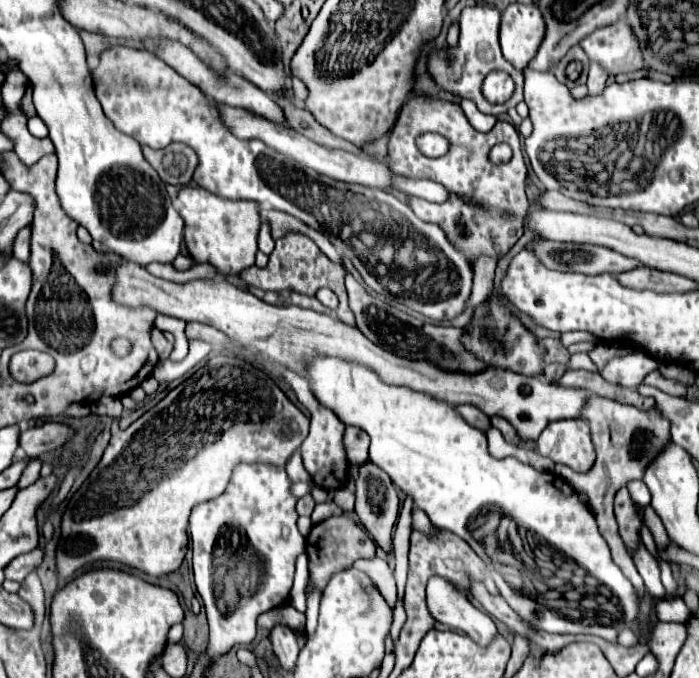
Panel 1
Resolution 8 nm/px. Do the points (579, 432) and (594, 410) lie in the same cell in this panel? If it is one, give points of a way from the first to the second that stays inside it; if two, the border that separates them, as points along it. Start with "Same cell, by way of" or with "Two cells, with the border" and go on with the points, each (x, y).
Two cells, with the border (556, 464), (564, 465), (566, 468), (571, 468), (577, 473), (589, 472), (595, 464), (596, 449), (592, 440), (591, 428), (589, 421), (582, 416)

